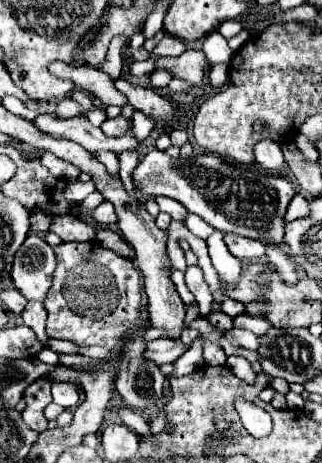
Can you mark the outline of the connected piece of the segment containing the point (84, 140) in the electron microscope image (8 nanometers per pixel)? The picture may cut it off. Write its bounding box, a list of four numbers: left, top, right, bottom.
[33,104,137,153]

